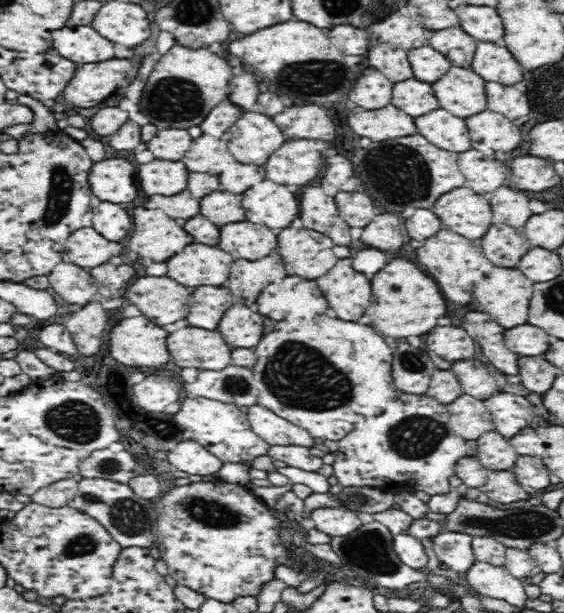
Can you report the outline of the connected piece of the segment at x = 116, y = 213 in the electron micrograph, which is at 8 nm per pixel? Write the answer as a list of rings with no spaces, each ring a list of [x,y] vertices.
[[[102,203],[93,207],[91,217],[94,217],[94,229],[104,235],[108,241],[124,239],[132,229],[130,215],[116,203]]]

